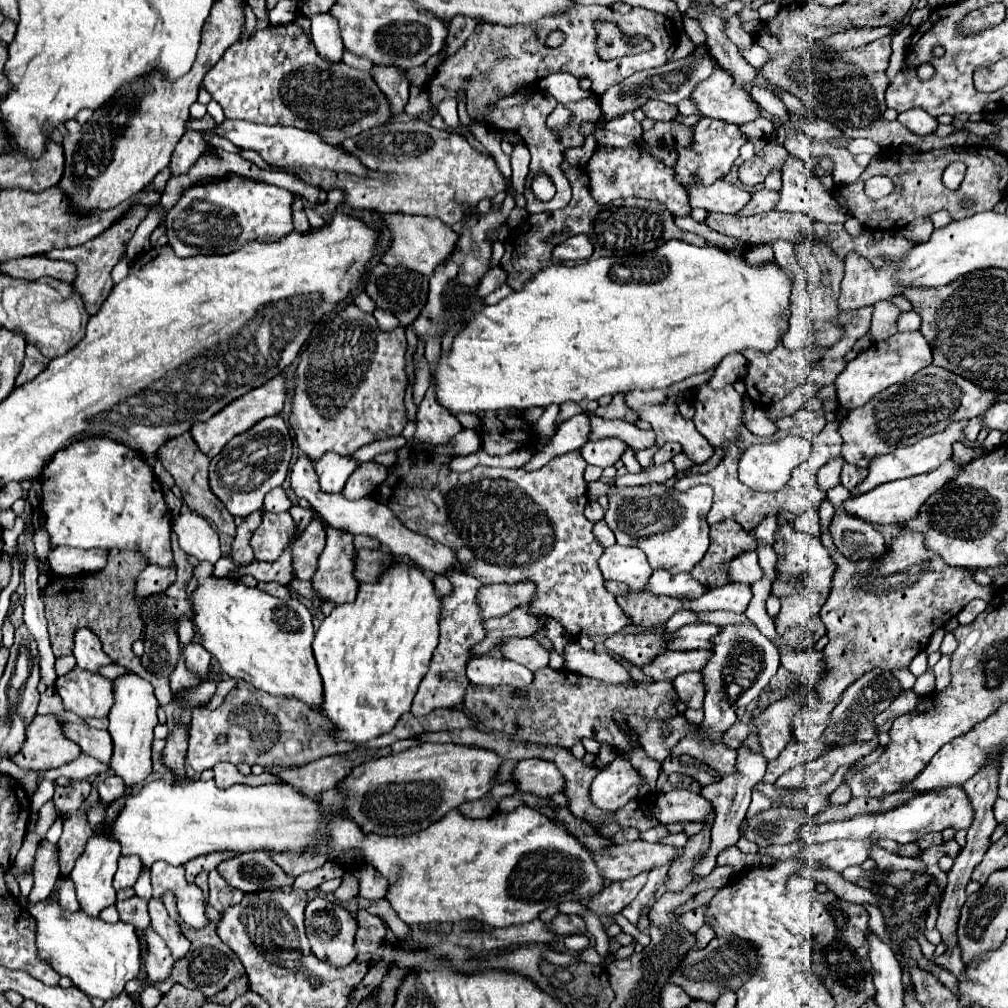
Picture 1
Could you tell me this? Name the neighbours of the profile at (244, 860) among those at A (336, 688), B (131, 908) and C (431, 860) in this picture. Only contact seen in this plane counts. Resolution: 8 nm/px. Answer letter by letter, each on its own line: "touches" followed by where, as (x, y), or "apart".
A: apart
B: apart
C: touches (252, 852)

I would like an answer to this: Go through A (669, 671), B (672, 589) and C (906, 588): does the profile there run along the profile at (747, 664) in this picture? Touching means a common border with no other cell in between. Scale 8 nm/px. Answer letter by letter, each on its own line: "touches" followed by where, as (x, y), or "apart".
A: touches (708, 662)
B: apart
C: touches (729, 726)

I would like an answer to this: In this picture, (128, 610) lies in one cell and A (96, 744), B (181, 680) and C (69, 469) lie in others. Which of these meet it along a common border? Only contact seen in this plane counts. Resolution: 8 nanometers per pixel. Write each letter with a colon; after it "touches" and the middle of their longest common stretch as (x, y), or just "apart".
A: apart
B: touches (169, 684)
C: touches (131, 551)

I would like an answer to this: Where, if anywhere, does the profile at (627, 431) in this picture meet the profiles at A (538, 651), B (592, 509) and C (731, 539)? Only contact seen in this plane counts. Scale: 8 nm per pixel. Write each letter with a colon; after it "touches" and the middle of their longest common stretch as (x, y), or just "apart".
A: apart
B: apart
C: apart

